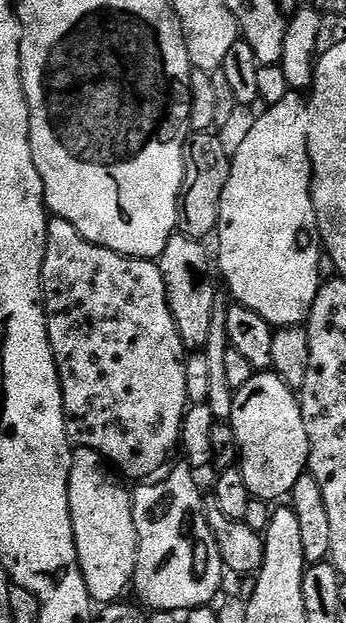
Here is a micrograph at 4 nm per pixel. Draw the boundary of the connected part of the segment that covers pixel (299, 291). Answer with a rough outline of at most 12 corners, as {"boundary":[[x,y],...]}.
{"boundary":[[287,91],[233,149],[216,268],[275,329],[324,264],[310,110]]}

